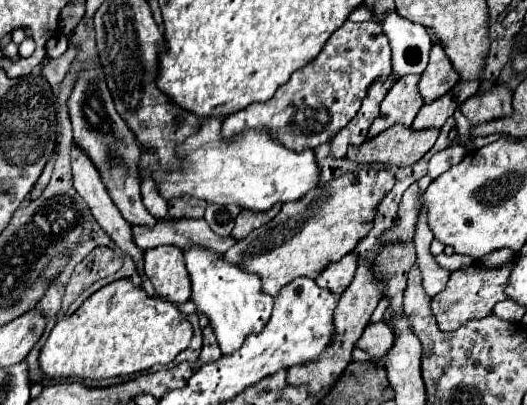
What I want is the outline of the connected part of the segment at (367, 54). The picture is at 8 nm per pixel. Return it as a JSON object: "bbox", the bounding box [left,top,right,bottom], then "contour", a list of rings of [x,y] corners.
{"bbox":[221,20,391,152],"contour":[[[347,20],[325,42],[325,46],[317,54],[317,58],[313,58],[307,66],[293,72],[289,82],[285,82],[275,92],[275,96],[271,100],[267,100],[265,104],[251,104],[247,110],[241,110],[241,112],[235,112],[233,116],[227,116],[223,120],[223,126],[221,126],[221,136],[223,136],[223,140],[229,142],[235,136],[243,134],[245,128],[249,128],[249,130],[263,128],[271,134],[273,140],[277,140],[279,144],[283,144],[285,148],[291,148],[295,152],[301,152],[305,148],[317,148],[317,146],[329,142],[343,126],[347,126],[347,122],[357,114],[361,100],[367,96],[369,86],[375,80],[385,82],[389,78],[389,74],[391,74],[391,52],[389,52],[387,36],[381,32],[381,24],[375,20],[367,20],[367,22]]]}

